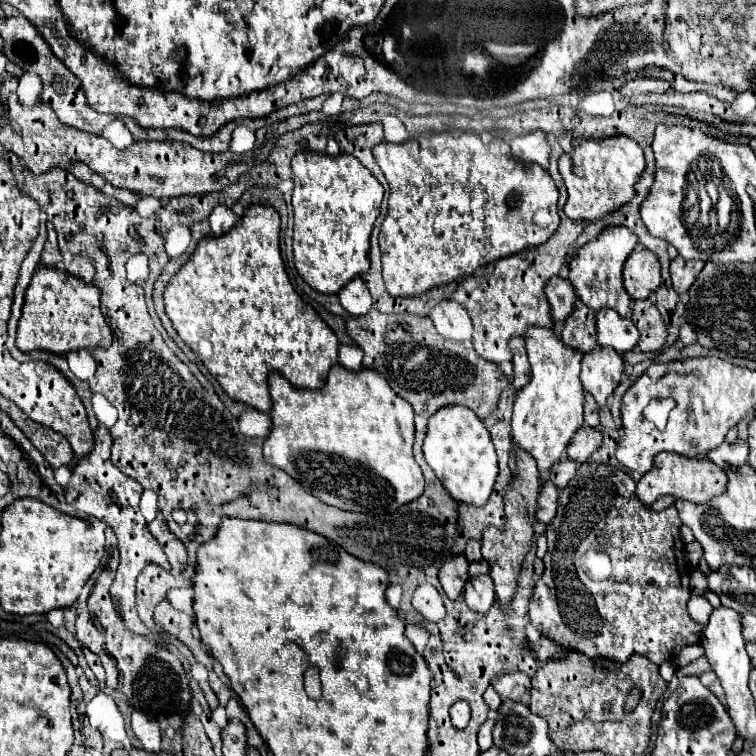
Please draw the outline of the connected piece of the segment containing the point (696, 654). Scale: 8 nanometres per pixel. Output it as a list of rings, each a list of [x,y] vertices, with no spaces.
[[[701,643],[688,645],[682,648],[678,656],[675,658],[675,663],[678,667],[684,667],[703,655],[704,648]]]

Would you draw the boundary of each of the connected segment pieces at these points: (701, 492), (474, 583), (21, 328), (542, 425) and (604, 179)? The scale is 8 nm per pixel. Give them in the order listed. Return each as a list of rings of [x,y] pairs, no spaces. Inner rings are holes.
[[[658,453],[654,457],[652,469],[636,483],[636,497],[644,505],[652,505],[658,497],[662,495],[674,495],[676,499],[686,499],[686,501],[708,501],[708,499],[698,499],[698,497],[716,497],[724,491],[726,487],[726,473],[714,465],[706,457],[682,457],[676,453]]]
[[[476,575],[470,577],[466,587],[464,587],[464,599],[470,605],[470,609],[474,609],[476,613],[484,615],[488,613],[490,605],[494,603],[494,585],[492,579],[488,575]]]
[[[40,265],[26,289],[26,301],[18,323],[16,345],[28,353],[34,349],[66,355],[74,349],[108,349],[112,343],[112,331],[108,329],[100,311],[100,289],[80,281],[80,277],[60,271],[56,267]]]
[[[530,327],[526,331],[526,353],[532,365],[530,383],[518,391],[512,415],[512,443],[526,449],[536,461],[540,473],[558,463],[572,435],[582,427],[584,389],[580,383],[582,351],[564,345],[554,329]]]
[[[616,135],[608,139],[574,139],[572,151],[562,153],[558,159],[558,169],[568,189],[564,213],[570,219],[594,221],[614,209],[620,209],[620,205],[632,199],[636,177],[640,177],[644,165],[644,153],[630,137]]]

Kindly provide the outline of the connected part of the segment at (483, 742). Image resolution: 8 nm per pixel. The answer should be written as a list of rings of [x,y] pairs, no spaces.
[[[486,719],[480,729],[478,729],[478,745],[480,745],[480,751],[486,751],[492,747],[492,725],[494,725],[494,719]]]

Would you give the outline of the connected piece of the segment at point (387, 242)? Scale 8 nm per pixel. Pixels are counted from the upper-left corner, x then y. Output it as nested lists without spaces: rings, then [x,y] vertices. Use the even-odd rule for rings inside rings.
[[[476,133],[420,135],[404,143],[378,143],[372,155],[388,185],[388,215],[380,229],[380,249],[386,289],[392,297],[426,293],[448,281],[472,275],[486,263],[538,247],[558,229],[558,189],[538,163],[516,161],[510,145],[500,137],[488,145]]]

